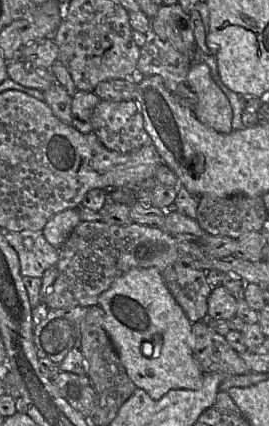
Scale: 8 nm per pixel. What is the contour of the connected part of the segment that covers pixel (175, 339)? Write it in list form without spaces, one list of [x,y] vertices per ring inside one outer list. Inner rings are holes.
[[[130,269],[100,295],[97,306],[104,311],[104,329],[127,375],[137,388],[146,391],[153,400],[159,400],[172,389],[193,389],[200,385],[203,372],[194,355],[193,323],[168,290],[158,269]],[[146,341],[153,342],[151,357],[142,353],[142,344]]]

